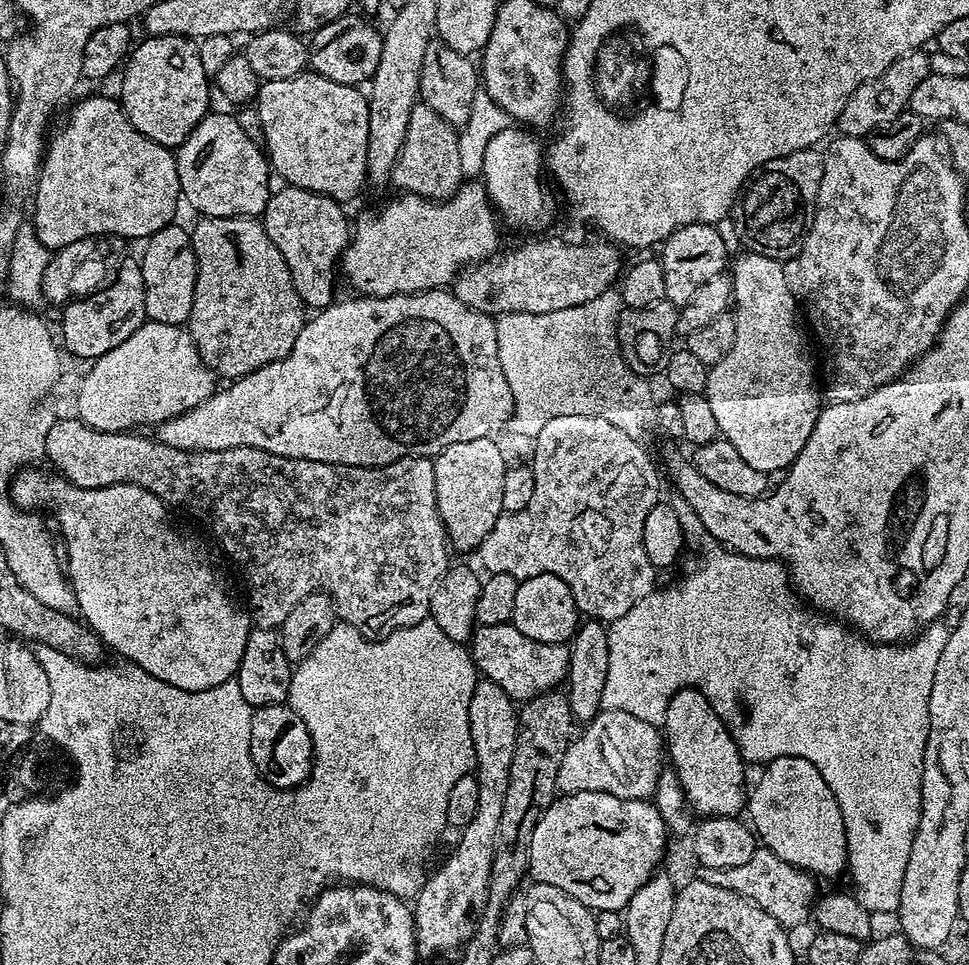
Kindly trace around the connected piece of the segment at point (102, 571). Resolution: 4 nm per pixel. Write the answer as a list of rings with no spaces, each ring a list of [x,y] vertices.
[[[40,466],[25,467],[12,477],[12,500],[25,510],[52,508],[52,516],[68,547],[66,575],[74,585],[74,604],[80,607],[84,623],[99,634],[111,651],[113,648],[120,655],[117,657],[136,664],[170,686],[197,692],[233,679],[246,650],[250,612],[236,601],[220,565],[221,557],[212,553],[213,545],[196,532],[175,532],[168,521],[169,505],[142,486],[79,488],[59,474],[47,476],[36,467]]]

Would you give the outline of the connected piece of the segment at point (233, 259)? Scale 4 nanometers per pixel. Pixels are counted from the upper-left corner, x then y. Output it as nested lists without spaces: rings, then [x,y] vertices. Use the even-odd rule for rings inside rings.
[[[206,216],[197,219],[196,229],[191,229],[192,249],[196,255],[196,285],[194,286],[194,306],[188,315],[187,329],[190,339],[196,343],[196,349],[200,352],[200,357],[206,362],[206,366],[217,377],[228,376],[229,381],[239,380],[242,376],[248,376],[254,370],[266,366],[270,362],[278,362],[290,354],[298,334],[302,330],[306,319],[306,305],[300,299],[298,290],[294,286],[294,278],[290,278],[290,270],[274,242],[266,234],[263,223],[259,219],[251,216]]]

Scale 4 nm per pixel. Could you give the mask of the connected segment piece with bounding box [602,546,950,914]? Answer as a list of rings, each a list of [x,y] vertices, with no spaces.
[[[723,546],[712,547],[716,548],[710,549],[697,562],[696,569],[681,584],[672,584],[669,588],[657,587],[650,594],[646,594],[642,602],[630,606],[630,610],[626,610],[622,618],[611,621],[610,628],[614,635],[608,642],[610,666],[606,674],[602,705],[620,708],[623,712],[642,718],[644,722],[660,726],[664,723],[664,715],[670,706],[670,698],[679,688],[699,688],[700,692],[706,694],[706,698],[712,703],[717,714],[728,725],[728,730],[736,740],[736,745],[740,747],[740,755],[745,761],[752,763],[753,760],[754,763],[760,764],[759,766],[764,766],[768,761],[779,761],[784,756],[793,758],[801,756],[799,758],[801,761],[816,765],[817,769],[824,773],[829,789],[836,795],[836,801],[844,815],[844,824],[848,830],[850,873],[852,872],[857,882],[856,889],[854,889],[856,901],[870,914],[895,913],[900,906],[902,880],[906,878],[906,864],[910,862],[910,854],[920,822],[924,755],[930,734],[930,692],[934,690],[938,658],[942,658],[942,646],[946,646],[950,629],[947,623],[937,622],[928,625],[923,629],[922,634],[907,642],[898,644],[877,642],[835,619],[821,618],[809,611],[802,603],[801,597],[794,591],[790,583],[790,572],[781,561],[747,556]]]

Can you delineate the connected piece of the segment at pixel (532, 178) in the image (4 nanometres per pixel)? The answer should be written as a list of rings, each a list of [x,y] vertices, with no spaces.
[[[509,126],[494,134],[494,138],[490,138],[490,146],[486,146],[482,173],[482,183],[497,213],[520,228],[532,228],[542,223],[548,212],[548,196],[540,181],[540,171],[546,168],[546,152],[543,147],[540,149],[539,142],[531,134],[520,126]]]

